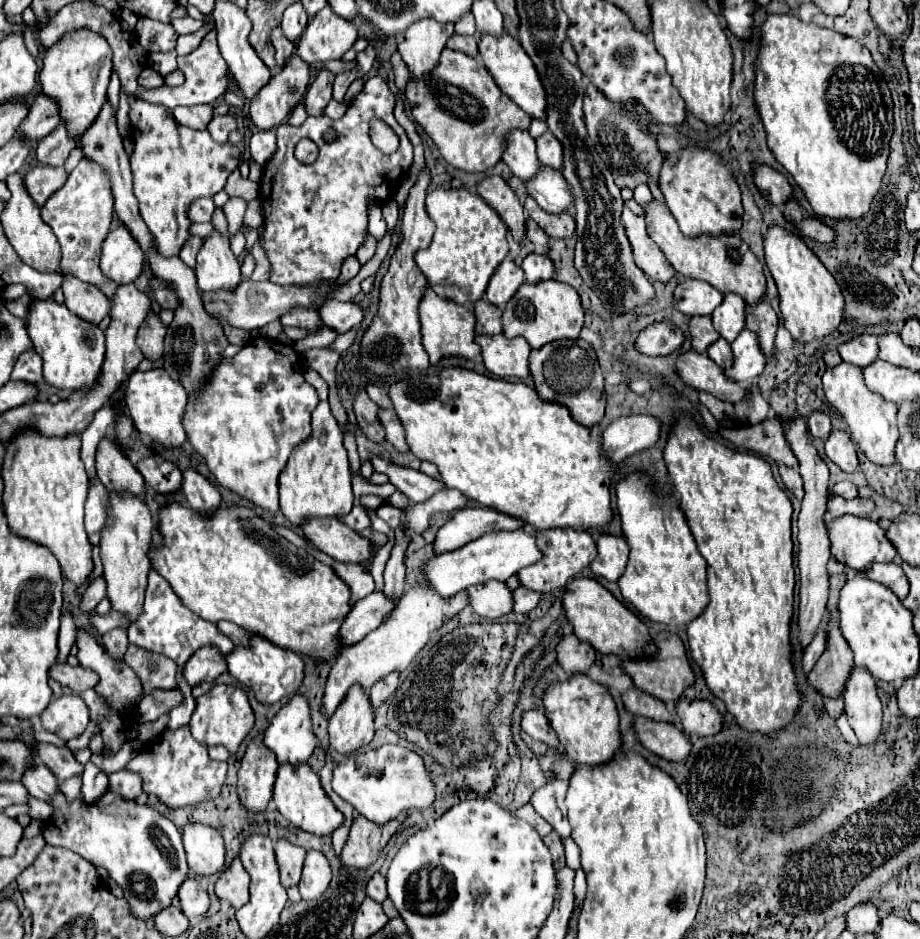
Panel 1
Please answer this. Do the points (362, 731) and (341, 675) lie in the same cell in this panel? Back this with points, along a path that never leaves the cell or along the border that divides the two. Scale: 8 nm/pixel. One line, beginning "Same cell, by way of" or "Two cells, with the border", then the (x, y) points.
Two cells, with the border (328, 717), (331, 717), (337, 711), (337, 708), (340, 707), (341, 702), (346, 698), (347, 692), (353, 684), (359, 683), (368, 690)

